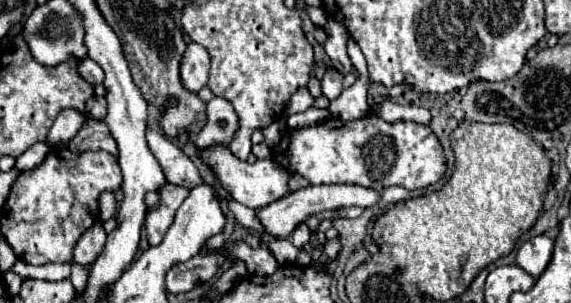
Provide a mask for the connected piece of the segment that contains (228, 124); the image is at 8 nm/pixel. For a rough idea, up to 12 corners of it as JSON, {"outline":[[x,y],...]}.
{"outline":[[223,97],[207,103],[207,125],[195,139],[199,149],[229,145],[237,113]]}

